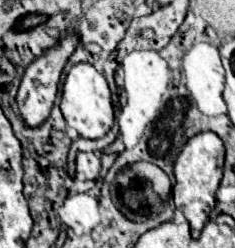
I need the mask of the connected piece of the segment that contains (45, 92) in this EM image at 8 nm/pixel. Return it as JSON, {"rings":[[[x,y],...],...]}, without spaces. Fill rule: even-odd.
{"rings":[[[77,32],[73,34],[67,34],[67,36],[61,36],[57,40],[57,44],[49,50],[45,50],[37,60],[33,60],[23,78],[21,78],[21,86],[19,86],[19,92],[17,92],[17,106],[19,106],[19,114],[21,118],[25,120],[27,126],[35,128],[35,126],[41,126],[41,122],[45,122],[45,118],[49,116],[51,112],[51,106],[53,106],[53,100],[57,96],[57,86],[59,86],[59,78],[61,78],[61,72],[67,64],[67,60],[71,58],[71,54],[75,52],[75,48],[79,46],[81,42],[81,36]]]}

